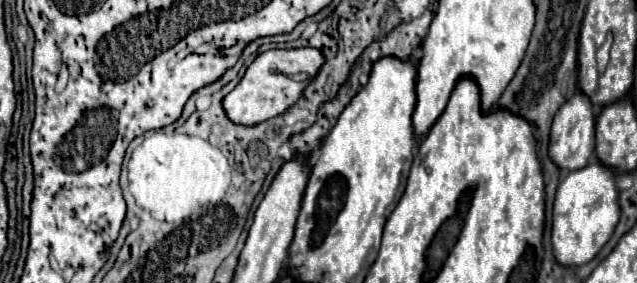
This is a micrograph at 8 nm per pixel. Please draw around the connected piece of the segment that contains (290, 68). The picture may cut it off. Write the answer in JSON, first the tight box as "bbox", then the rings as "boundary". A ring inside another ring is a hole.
{"bbox":[223,48,325,124],"boundary":[[[295,48],[295,50],[269,50],[259,54],[247,68],[243,80],[223,100],[227,116],[237,124],[259,124],[269,118],[281,116],[303,96],[309,82],[319,74],[325,64],[325,56],[317,48]]]}

